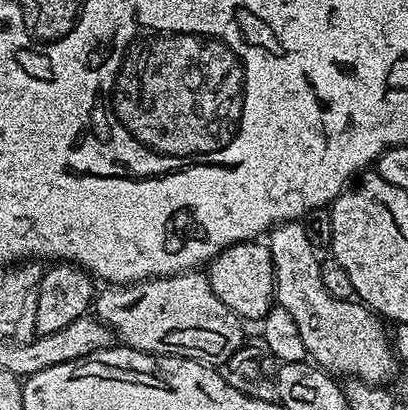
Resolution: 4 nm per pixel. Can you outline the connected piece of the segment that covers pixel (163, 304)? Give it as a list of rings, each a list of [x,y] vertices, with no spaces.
[[[202,271],[178,273],[175,277],[155,277],[125,287],[106,287],[97,294],[92,309],[98,320],[109,325],[131,349],[142,353],[181,355],[203,363],[224,363],[244,343],[243,322],[212,291],[209,276]]]

